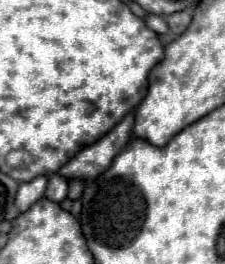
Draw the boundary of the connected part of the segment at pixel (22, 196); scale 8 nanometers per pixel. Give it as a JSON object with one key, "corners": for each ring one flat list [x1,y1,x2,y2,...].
{"corners":[[38,176,32,182,22,182,16,194,16,208,20,212,25,212,32,206,32,202,38,202,44,196,48,178,46,176]]}

